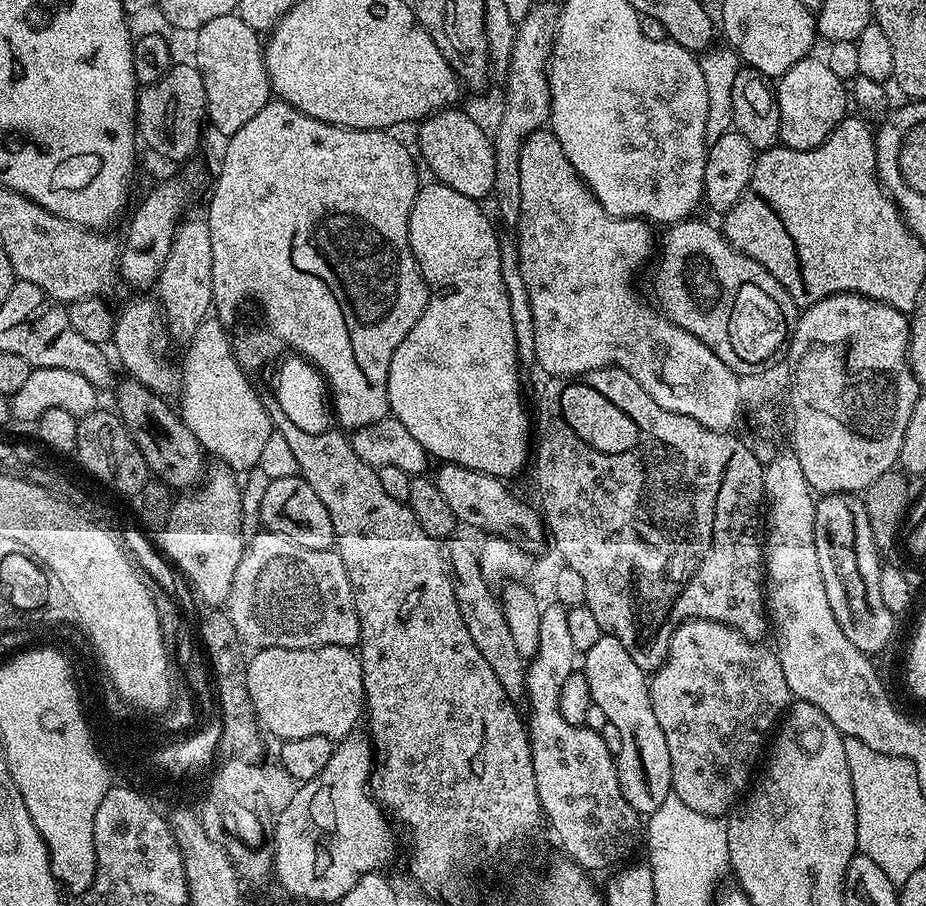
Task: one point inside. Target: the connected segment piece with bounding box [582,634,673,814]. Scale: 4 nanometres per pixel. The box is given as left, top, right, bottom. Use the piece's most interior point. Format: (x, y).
(619, 688)

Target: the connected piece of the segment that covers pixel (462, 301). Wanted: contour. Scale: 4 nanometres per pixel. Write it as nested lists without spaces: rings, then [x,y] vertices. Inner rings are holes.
[[[425,183],[417,192],[416,201],[410,210],[410,226],[408,227],[412,253],[418,262],[420,273],[431,285],[428,305],[422,318],[418,318],[418,322],[414,322],[414,330],[410,330],[410,334],[406,334],[406,338],[402,338],[398,350],[394,350],[394,358],[390,362],[390,374],[388,375],[388,407],[391,415],[398,422],[402,422],[402,426],[406,426],[406,430],[410,430],[410,434],[414,434],[414,438],[418,438],[418,442],[422,442],[429,457],[436,459],[437,456],[437,461],[440,462],[461,464],[491,476],[509,478],[508,476],[514,475],[527,460],[528,463],[530,460],[530,440],[528,444],[530,412],[529,409],[528,412],[524,409],[524,400],[520,397],[522,365],[514,342],[514,321],[510,318],[510,298],[506,294],[506,286],[502,282],[502,260],[499,257],[500,236],[492,229],[487,214],[480,209],[483,207],[477,201],[466,198],[466,194],[458,194],[458,190],[445,184],[431,183]]]

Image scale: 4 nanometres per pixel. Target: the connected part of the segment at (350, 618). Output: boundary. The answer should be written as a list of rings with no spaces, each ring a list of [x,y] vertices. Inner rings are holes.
[[[260,530],[256,537],[244,546],[242,562],[234,570],[234,582],[230,586],[228,616],[245,645],[262,648],[321,648],[342,646],[355,649],[360,643],[358,610],[354,606],[354,594],[346,566],[334,550],[306,550],[298,542],[290,542],[286,534]]]

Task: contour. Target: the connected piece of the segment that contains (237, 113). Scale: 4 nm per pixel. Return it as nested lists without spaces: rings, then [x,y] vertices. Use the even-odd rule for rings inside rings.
[[[239,14],[212,18],[194,33],[196,40],[196,69],[202,74],[202,86],[206,86],[207,123],[212,124],[224,138],[234,135],[262,106],[273,99],[272,83],[264,65],[264,49],[261,33],[255,32]]]

